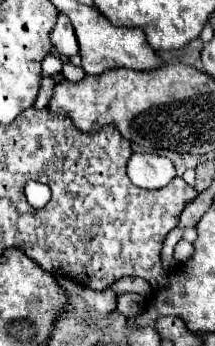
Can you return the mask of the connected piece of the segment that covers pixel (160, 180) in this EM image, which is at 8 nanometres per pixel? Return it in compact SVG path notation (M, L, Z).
M133 153L127 163L129 179L143 189L161 189L175 177L175 167L167 157Z

